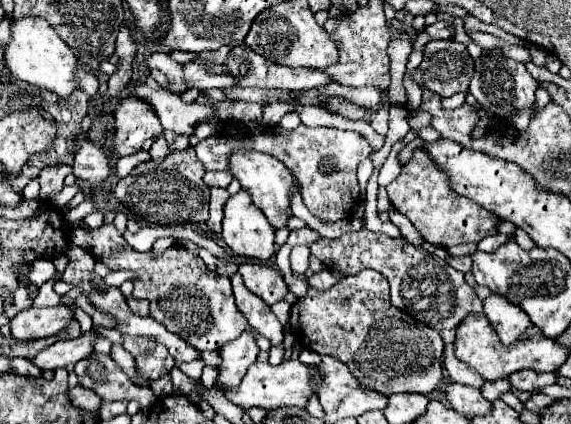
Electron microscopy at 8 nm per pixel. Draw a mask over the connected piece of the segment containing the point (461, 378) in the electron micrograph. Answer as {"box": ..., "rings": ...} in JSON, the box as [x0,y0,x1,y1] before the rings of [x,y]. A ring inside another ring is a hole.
{"box":[443,343,485,387],"rings":[[[453,343],[445,345],[445,349],[443,349],[443,365],[445,365],[449,377],[451,377],[453,381],[457,381],[457,383],[463,383],[463,385],[481,387],[485,379],[483,379],[475,369],[471,369],[471,367],[465,365],[463,361],[459,361],[453,351],[455,351],[455,349],[453,349]]]}

